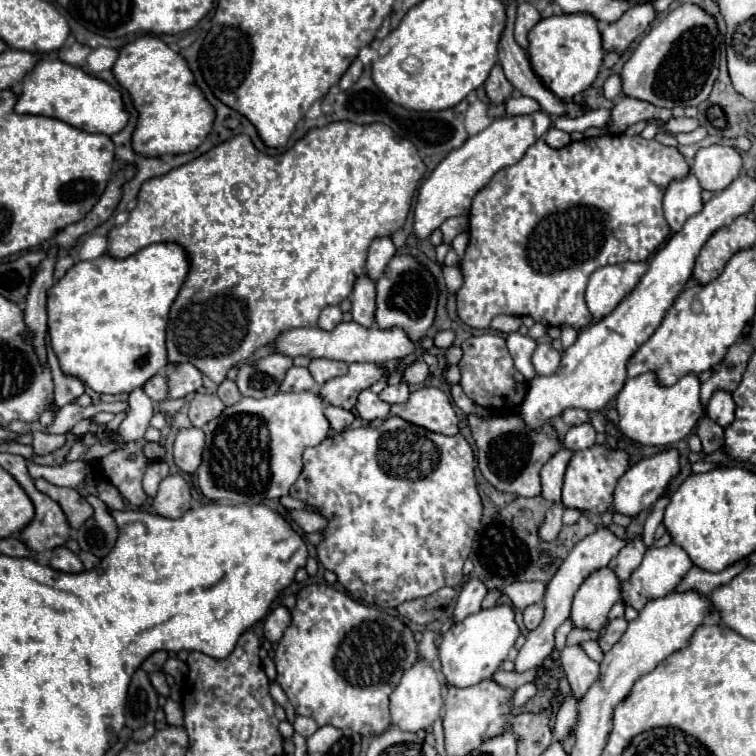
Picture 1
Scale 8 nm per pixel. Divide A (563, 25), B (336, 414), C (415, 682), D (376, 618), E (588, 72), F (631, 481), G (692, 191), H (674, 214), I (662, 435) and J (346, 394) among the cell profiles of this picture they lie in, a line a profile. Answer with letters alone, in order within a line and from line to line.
A E
B
C
D
F
G H
I
J

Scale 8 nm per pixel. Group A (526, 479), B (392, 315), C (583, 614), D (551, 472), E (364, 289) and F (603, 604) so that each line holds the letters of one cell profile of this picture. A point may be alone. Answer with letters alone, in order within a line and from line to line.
A
B
C F
D
E

